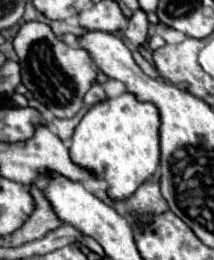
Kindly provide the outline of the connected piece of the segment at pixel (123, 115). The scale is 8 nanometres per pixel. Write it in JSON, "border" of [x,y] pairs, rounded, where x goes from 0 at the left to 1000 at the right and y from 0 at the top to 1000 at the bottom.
{"border":[[[617,354],[430,408],[346,500],[327,600],[505,708],[523,762],[598,762],[748,631],[748,438],[710,392],[654,392]]]}

